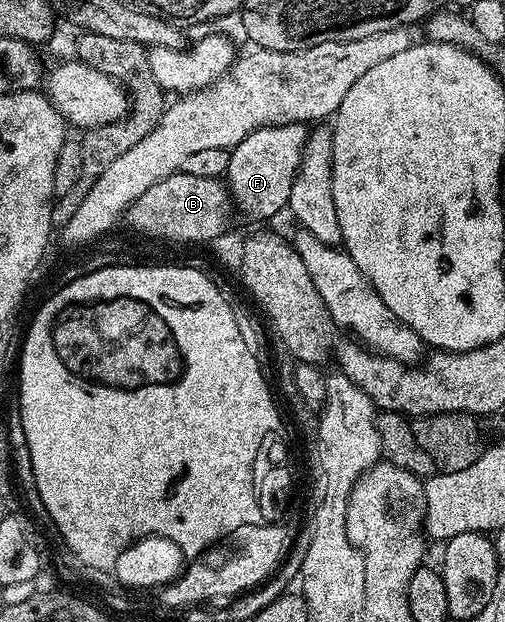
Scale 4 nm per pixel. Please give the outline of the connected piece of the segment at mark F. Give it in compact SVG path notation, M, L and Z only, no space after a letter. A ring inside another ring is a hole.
M305 123L273 124L248 134L230 152L224 183L229 198L250 216L274 216L290 203L292 182L304 154L308 128Z

